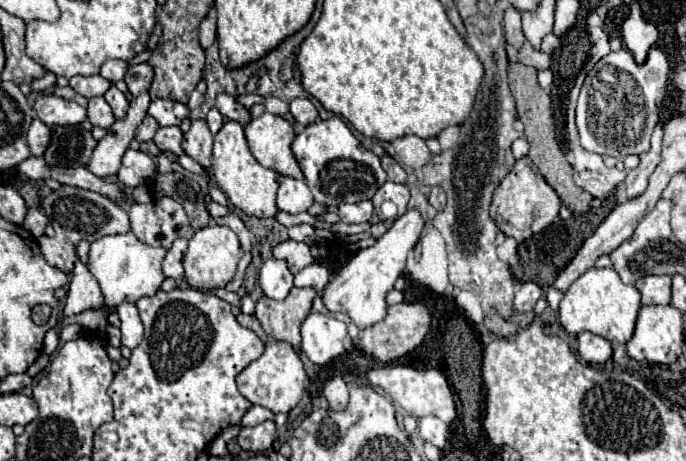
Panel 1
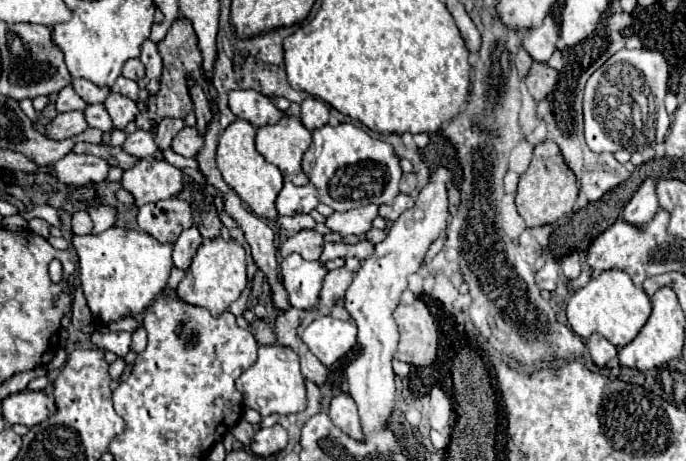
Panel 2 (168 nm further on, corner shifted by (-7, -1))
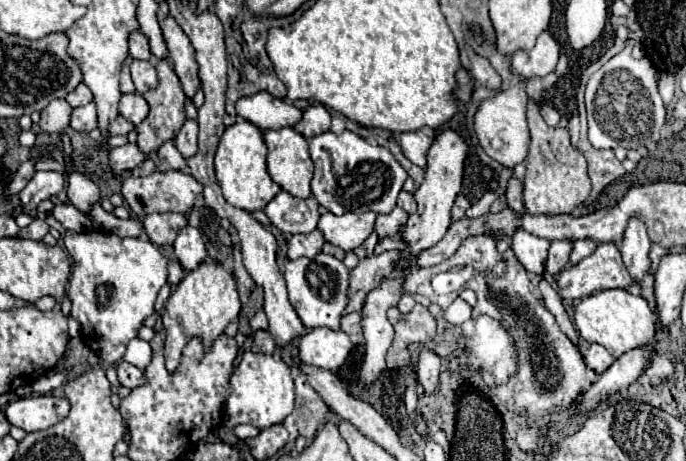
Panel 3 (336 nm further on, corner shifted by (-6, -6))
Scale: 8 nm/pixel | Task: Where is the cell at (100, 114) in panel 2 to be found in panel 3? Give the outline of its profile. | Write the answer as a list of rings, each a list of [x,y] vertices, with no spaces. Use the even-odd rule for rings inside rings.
[[[119,116],[119,118],[115,118],[115,120],[113,120],[113,126],[109,128],[109,132],[111,132],[113,136],[115,136],[115,134],[129,134],[133,128],[135,128],[135,124],[133,124],[131,120],[127,120],[127,118]]]

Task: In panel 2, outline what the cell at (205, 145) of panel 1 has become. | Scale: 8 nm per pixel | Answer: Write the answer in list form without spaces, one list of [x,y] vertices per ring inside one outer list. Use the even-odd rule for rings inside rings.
[[[188,81],[190,85],[190,95],[192,95],[192,101],[194,101],[194,113],[196,113],[196,129],[200,135],[206,135],[208,131],[208,125],[212,123],[214,119],[214,111],[212,111],[212,103],[206,99],[202,87],[196,83],[196,81]]]

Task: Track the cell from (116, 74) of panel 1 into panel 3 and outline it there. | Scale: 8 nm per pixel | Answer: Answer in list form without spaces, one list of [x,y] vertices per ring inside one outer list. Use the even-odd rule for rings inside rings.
[[[135,60],[131,66],[131,76],[139,94],[145,94],[147,90],[157,88],[157,72],[153,62],[149,60]]]

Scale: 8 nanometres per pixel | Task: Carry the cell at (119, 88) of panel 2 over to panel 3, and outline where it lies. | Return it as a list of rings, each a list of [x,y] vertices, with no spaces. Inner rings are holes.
[[[131,56],[125,58],[123,62],[123,68],[121,68],[121,92],[127,94],[127,92],[135,92],[135,86],[133,86],[133,80],[131,80],[131,74],[129,74],[129,64],[133,62]]]

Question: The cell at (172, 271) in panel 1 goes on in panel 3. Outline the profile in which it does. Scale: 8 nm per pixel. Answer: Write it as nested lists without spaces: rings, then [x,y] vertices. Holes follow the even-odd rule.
[[[185,226],[175,240],[175,256],[181,262],[181,266],[185,270],[195,270],[205,258],[207,258],[207,250],[201,238],[201,232],[193,226]]]

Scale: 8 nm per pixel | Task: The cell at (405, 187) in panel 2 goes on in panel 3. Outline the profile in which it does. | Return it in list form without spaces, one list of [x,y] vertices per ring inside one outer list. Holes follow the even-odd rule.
[[[401,190],[399,198],[397,198],[397,206],[403,208],[407,214],[415,214],[415,212],[417,212],[417,204],[415,204],[413,194],[409,194],[409,192],[405,192],[405,190]]]

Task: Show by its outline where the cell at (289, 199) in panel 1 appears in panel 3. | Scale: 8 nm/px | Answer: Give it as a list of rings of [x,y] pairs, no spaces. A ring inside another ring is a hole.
[[[279,192],[263,212],[269,216],[271,224],[281,232],[289,234],[307,234],[317,228],[319,222],[319,202],[311,196],[307,200],[295,198],[289,192]]]

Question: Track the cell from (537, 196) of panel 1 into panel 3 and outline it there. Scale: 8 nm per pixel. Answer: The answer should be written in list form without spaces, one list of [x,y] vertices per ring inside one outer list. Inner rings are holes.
[[[529,102],[527,120],[531,130],[531,146],[527,154],[527,172],[523,182],[523,204],[529,214],[569,214],[591,192],[587,160],[583,152],[573,148],[567,128],[551,128],[539,114],[539,104]]]

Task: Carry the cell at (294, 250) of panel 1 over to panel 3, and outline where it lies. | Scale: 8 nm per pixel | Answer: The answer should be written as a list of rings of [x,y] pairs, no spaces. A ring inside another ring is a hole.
[[[313,230],[309,234],[295,234],[291,240],[289,240],[289,250],[287,250],[287,256],[291,260],[295,258],[301,258],[301,256],[307,256],[307,258],[313,258],[321,252],[325,244],[325,238],[321,234],[321,230]]]

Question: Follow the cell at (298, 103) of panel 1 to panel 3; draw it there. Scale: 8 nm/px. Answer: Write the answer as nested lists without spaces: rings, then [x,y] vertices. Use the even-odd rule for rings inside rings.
[[[315,104],[315,106],[309,106],[301,118],[301,122],[297,122],[293,126],[301,136],[305,136],[307,140],[311,140],[313,136],[317,134],[323,134],[331,128],[331,116],[329,112],[325,110],[325,106],[321,104]]]

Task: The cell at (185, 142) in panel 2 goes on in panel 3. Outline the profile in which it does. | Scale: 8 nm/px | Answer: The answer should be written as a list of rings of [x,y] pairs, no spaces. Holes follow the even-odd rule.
[[[185,120],[179,134],[173,138],[173,144],[183,154],[183,158],[189,158],[189,156],[197,154],[197,122],[195,120]]]

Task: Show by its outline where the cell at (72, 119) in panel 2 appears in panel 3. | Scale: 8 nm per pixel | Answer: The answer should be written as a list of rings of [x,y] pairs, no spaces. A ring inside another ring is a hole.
[[[89,102],[87,106],[79,106],[73,110],[71,114],[71,126],[77,132],[91,132],[93,128],[97,128],[97,110],[95,110],[95,102]]]

